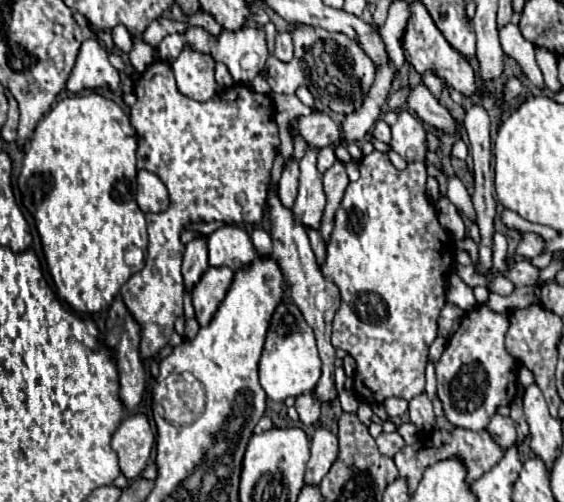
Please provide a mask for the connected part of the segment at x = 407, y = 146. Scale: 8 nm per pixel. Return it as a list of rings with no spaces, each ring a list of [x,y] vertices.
[[[408,110],[398,114],[398,122],[392,126],[392,150],[398,152],[406,162],[426,158],[426,130],[422,122]]]

